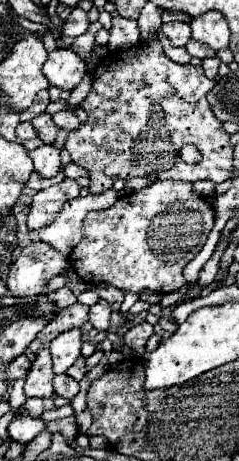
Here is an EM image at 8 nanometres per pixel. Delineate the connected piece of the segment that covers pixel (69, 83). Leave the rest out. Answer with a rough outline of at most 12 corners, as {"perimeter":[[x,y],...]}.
{"perimeter":[[55,49],[43,75],[59,89],[73,89],[85,61],[71,49]]}

